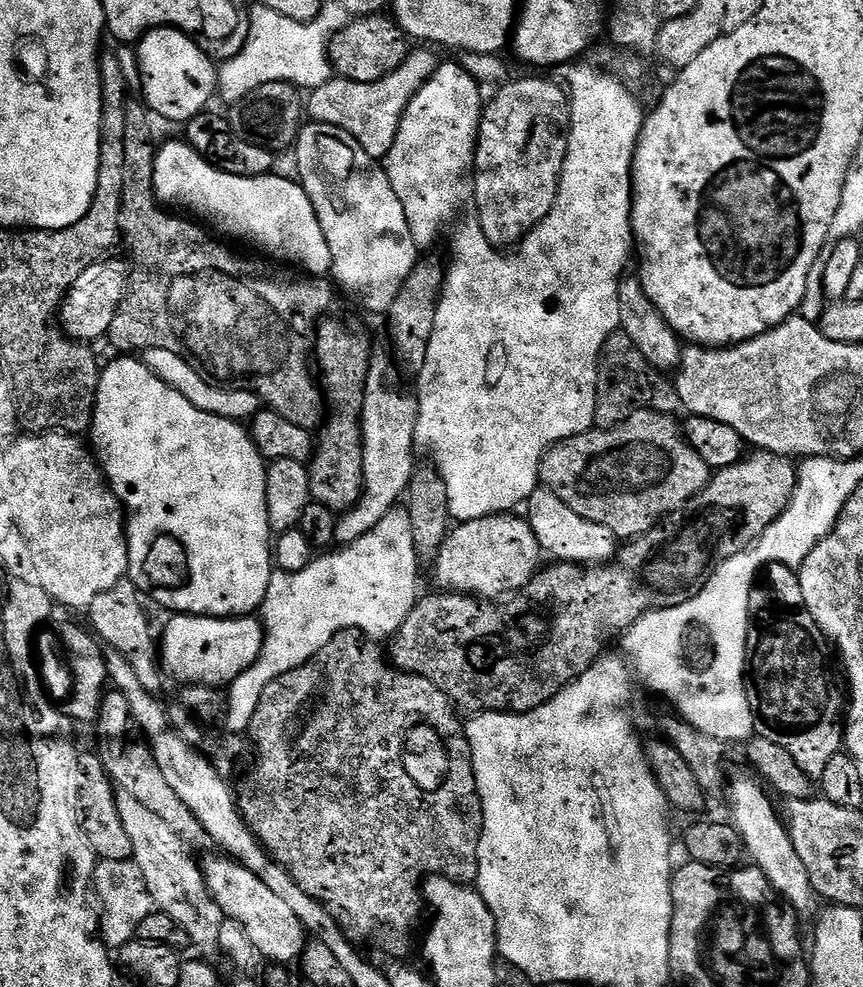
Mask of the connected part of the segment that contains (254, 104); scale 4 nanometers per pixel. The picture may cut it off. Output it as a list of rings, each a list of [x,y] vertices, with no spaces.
[[[286,82],[263,84],[239,104],[231,105],[230,111],[232,129],[250,146],[262,146],[262,150],[273,154],[281,154],[280,152],[286,151],[287,148],[289,151],[306,123],[305,97],[296,85]]]

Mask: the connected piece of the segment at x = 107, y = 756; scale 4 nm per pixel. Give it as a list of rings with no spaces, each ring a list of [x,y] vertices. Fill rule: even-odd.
[[[105,691],[104,701],[100,704],[99,728],[104,741],[98,747],[98,755],[106,774],[117,789],[130,794],[130,798],[135,798],[137,802],[142,802],[142,806],[146,806],[150,814],[162,818],[162,822],[166,822],[166,826],[170,826],[170,830],[174,830],[174,834],[178,834],[178,838],[182,838],[185,844],[208,844],[210,839],[206,830],[185,802],[178,798],[173,787],[166,782],[165,775],[159,770],[149,741],[142,738],[141,731],[136,727],[134,715],[130,712],[130,705],[123,692]]]

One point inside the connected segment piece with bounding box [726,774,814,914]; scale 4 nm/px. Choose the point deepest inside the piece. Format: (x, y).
(764, 833)

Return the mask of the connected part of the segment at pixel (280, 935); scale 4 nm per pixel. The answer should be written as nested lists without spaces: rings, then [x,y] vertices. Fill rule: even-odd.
[[[231,858],[221,859],[203,861],[202,864],[204,881],[214,902],[218,902],[227,919],[245,932],[265,961],[283,966],[292,966],[295,960],[297,963],[306,951],[306,931],[297,915],[241,863]]]

